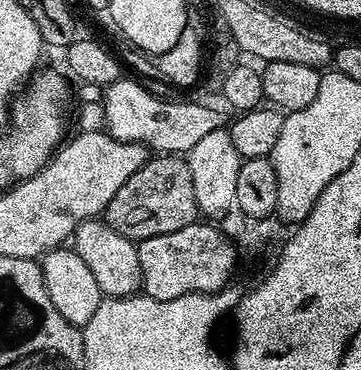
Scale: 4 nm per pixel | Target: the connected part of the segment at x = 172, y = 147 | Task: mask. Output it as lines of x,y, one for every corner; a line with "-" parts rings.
122,77
103,91
104,130
124,143
142,143
153,153
188,153
207,133
222,130
221,115
201,103
176,103
152,95
141,83

